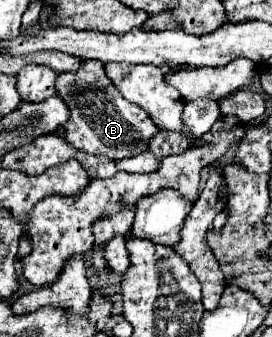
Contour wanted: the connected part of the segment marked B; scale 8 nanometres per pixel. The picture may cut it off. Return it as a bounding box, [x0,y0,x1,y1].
[56,59,158,159]

